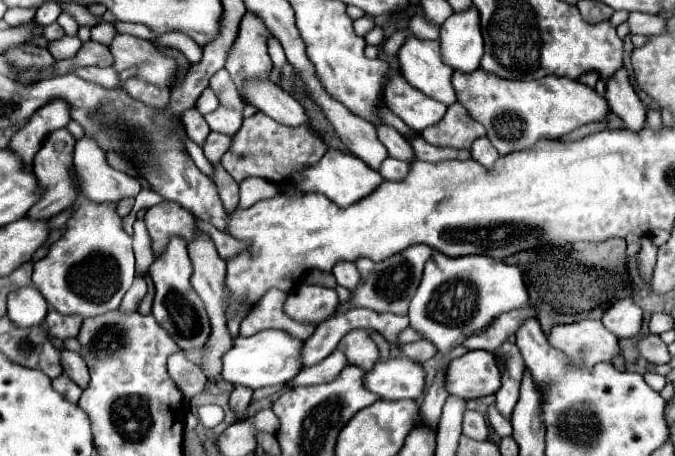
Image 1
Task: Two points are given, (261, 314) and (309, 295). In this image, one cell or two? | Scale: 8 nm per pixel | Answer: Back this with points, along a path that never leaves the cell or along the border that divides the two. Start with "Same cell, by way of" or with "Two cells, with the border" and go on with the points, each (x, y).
Two cells, with the border (288, 293), (287, 299), (285, 300), (284, 306), (282, 307), (283, 312), (294, 321), (302, 322), (303, 324), (310, 324), (316, 327)

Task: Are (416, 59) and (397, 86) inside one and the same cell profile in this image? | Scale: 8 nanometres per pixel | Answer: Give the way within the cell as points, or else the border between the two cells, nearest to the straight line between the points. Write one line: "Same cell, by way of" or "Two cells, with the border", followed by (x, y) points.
Two cells, with the border (400, 72), (411, 86), (420, 90), (425, 96), (436, 100)

